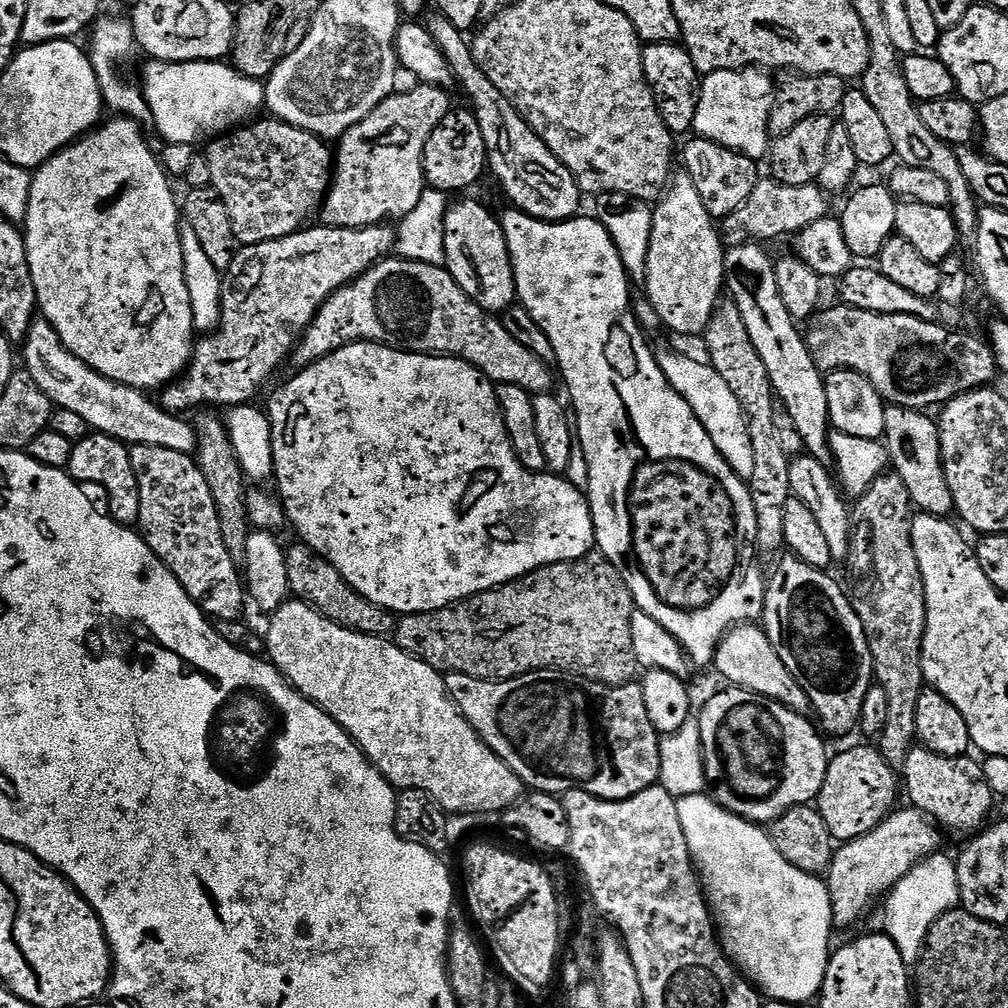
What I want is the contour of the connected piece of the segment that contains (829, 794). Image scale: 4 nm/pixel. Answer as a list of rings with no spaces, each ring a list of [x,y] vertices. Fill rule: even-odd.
[[[848,748],[837,756],[835,753],[828,761],[826,778],[818,797],[818,807],[833,841],[856,840],[867,832],[873,832],[885,816],[897,807],[897,769],[885,760],[883,752],[872,748]]]

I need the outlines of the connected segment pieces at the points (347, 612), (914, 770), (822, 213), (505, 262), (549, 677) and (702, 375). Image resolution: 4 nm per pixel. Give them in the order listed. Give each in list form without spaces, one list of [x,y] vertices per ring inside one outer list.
[[[296,542],[293,548],[285,551],[286,574],[288,575],[288,591],[297,600],[304,601],[327,620],[332,620],[338,626],[346,630],[361,632],[367,636],[388,638],[393,635],[397,617],[385,608],[379,608],[374,602],[367,600],[362,594],[358,594],[334,570],[330,562],[326,562],[313,548],[303,542]]]
[[[916,746],[903,761],[902,784],[908,787],[911,807],[931,818],[941,829],[976,834],[989,823],[994,795],[981,761],[970,757],[968,754],[940,756],[923,746]]]
[[[773,178],[757,179],[754,194],[750,194],[750,198],[746,198],[744,205],[734,210],[734,214],[723,217],[723,239],[729,245],[735,246],[756,241],[769,242],[768,240],[776,240],[779,236],[791,237],[793,234],[799,234],[804,228],[829,215],[830,210],[824,199],[824,189],[815,183],[790,186],[780,184]]]
[[[476,200],[453,203],[444,219],[444,237],[447,256],[445,267],[476,305],[495,316],[515,305],[516,279],[505,233],[496,214],[494,216]]]
[[[449,672],[444,684],[460,712],[490,751],[529,789],[563,794],[577,788],[603,800],[625,800],[653,787],[660,779],[661,737],[646,714],[644,689],[639,683],[600,684],[567,672],[531,672],[513,680],[475,680]]]
[[[657,347],[655,353],[662,374],[666,374],[670,386],[674,386],[677,394],[692,407],[692,413],[700,419],[702,426],[710,434],[724,461],[735,470],[741,480],[751,481],[754,474],[754,446],[750,442],[748,421],[738,406],[738,398],[734,398],[730,386],[726,386],[726,378],[722,378],[722,374],[718,374],[711,363],[704,361],[703,364],[700,360],[691,360],[672,348]]]

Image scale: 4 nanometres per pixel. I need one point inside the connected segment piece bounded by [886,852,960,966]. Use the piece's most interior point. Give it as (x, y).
(931, 888)

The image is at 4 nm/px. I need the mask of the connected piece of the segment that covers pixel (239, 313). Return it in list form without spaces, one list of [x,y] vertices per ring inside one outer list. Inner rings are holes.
[[[375,224],[370,228],[337,228],[335,226],[312,227],[313,226],[305,227],[303,230],[290,234],[286,238],[271,240],[266,248],[263,244],[246,244],[237,251],[234,262],[229,266],[222,280],[222,295],[220,297],[221,313],[218,331],[215,334],[205,335],[203,338],[195,341],[192,350],[192,358],[188,367],[185,368],[183,373],[177,376],[171,384],[165,384],[159,393],[158,403],[161,408],[165,408],[172,416],[180,416],[181,414],[188,414],[184,412],[190,411],[191,408],[202,407],[203,404],[217,404],[218,407],[224,408],[223,410],[231,410],[241,406],[251,405],[253,401],[255,401],[252,399],[267,386],[268,379],[283,366],[284,360],[286,364],[286,361],[291,357],[304,331],[310,327],[312,321],[315,320],[316,316],[320,313],[320,307],[322,307],[338,289],[345,288],[347,284],[351,284],[353,280],[357,280],[360,276],[365,276],[375,264],[379,264],[381,260],[391,257],[396,247],[397,229],[388,224]]]

